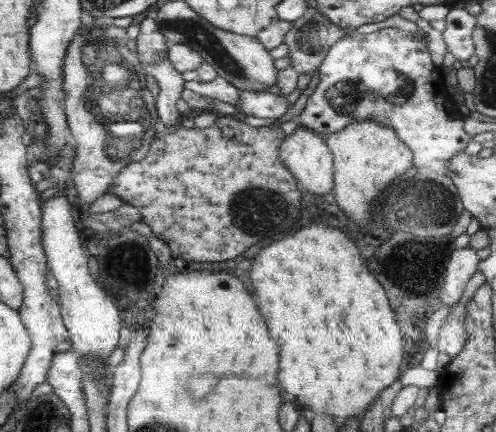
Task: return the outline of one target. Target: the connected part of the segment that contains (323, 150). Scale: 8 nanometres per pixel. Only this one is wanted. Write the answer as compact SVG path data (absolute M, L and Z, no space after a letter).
M299 125L295 131L283 139L282 146L279 147L278 155L289 172L295 175L299 181L299 186L303 187L311 194L325 194L334 186L334 166L333 156L327 148L323 136Z

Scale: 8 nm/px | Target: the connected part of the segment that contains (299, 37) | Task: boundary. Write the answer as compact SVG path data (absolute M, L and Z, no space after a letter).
M306 8L304 15L292 22L283 44L287 46L287 58L291 58L289 67L297 74L312 76L315 68L326 58L331 44L335 44L347 33L331 23L313 8Z

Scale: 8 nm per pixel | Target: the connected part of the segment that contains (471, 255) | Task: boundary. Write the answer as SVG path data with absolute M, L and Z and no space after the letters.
M468 246L453 251L446 266L445 283L439 293L440 305L452 307L459 300L469 278L478 272L480 261L475 253Z

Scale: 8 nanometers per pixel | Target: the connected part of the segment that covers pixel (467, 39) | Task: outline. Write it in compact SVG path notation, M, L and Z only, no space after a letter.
M452 6L443 21L445 29L442 38L447 52L455 60L467 60L474 53L471 32L475 26L475 17L470 16L463 8Z

